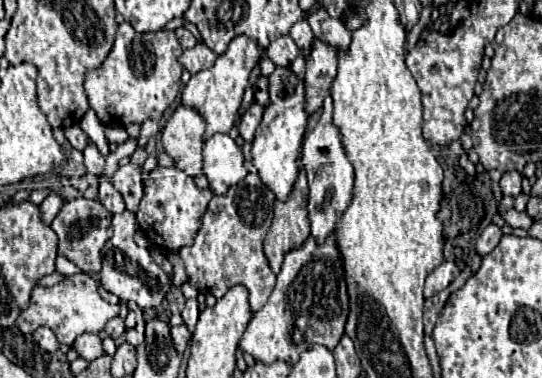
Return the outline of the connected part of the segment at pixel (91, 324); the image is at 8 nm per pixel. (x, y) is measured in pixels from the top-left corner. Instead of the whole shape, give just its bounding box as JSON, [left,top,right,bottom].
[16,272,120,344]

